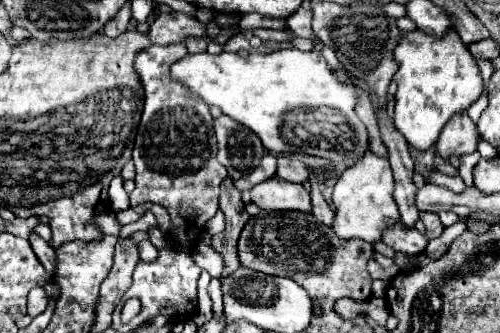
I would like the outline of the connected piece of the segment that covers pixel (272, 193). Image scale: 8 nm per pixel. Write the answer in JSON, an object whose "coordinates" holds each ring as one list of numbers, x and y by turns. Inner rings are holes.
{"coordinates":[[272,176,250,190,250,198,262,210,300,210,310,212,310,192,302,184,292,184]]}

